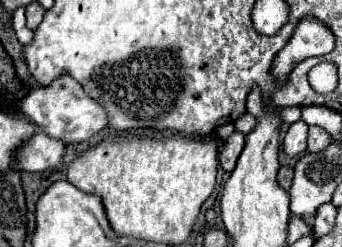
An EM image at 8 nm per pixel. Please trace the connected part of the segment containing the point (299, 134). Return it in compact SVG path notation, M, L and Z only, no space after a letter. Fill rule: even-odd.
M303 121L295 123L295 129L293 125L289 127L285 139L283 139L283 151L285 155L289 157L295 157L299 153L303 153L307 149L307 125Z

